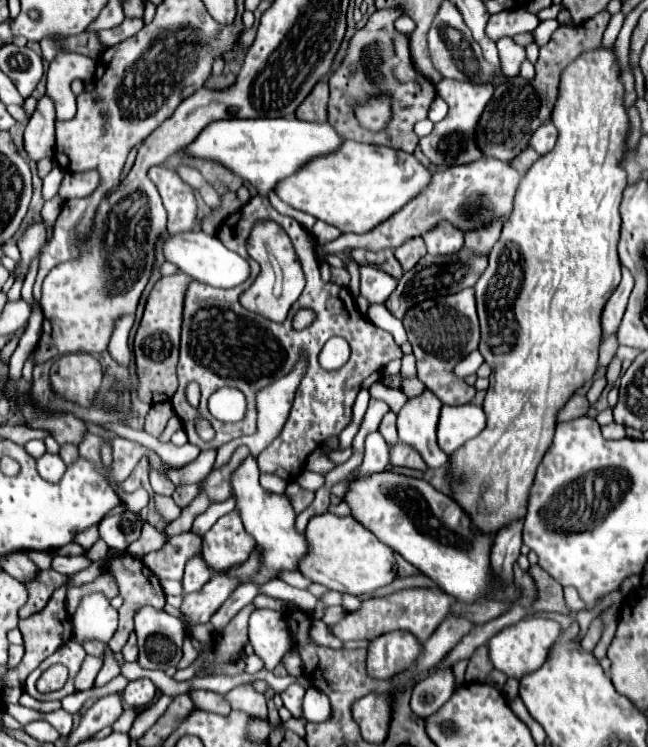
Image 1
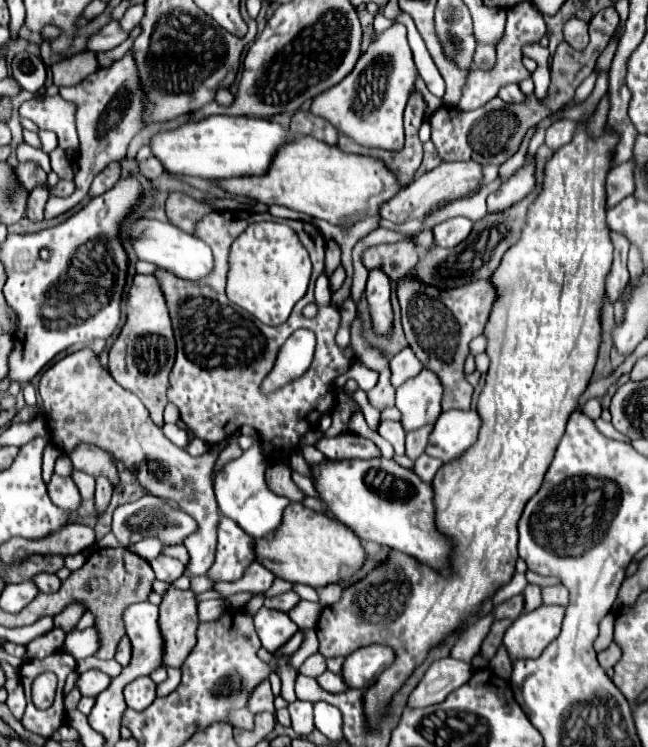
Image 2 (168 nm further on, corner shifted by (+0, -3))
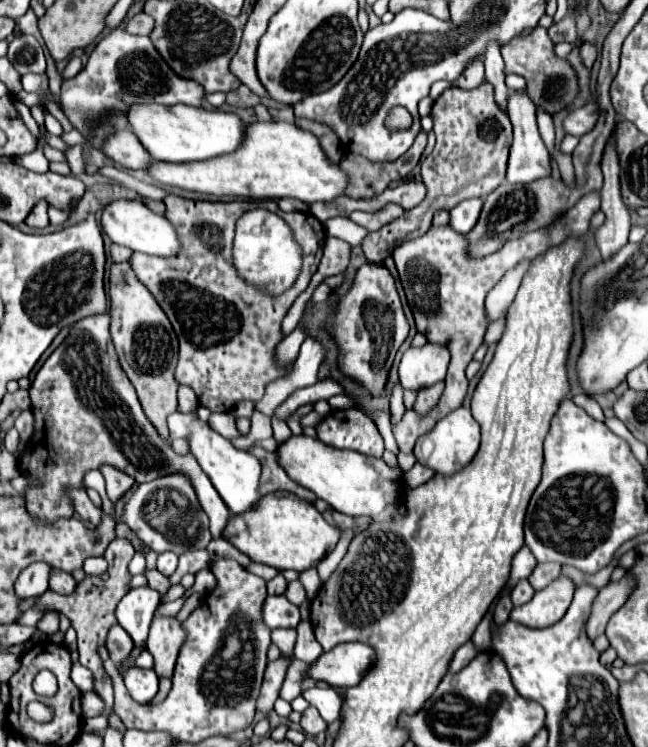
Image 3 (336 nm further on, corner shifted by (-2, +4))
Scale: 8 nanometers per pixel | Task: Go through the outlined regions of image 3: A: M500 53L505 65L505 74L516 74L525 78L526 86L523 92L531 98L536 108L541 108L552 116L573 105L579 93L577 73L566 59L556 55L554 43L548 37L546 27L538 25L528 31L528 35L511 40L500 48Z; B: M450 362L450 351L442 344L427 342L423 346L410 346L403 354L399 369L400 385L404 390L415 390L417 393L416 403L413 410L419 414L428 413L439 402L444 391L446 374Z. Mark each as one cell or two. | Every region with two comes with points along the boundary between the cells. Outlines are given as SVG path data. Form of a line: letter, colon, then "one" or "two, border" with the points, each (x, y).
A: one
B: two, border (443, 381), (438, 380), (434, 384), (426, 385), (417, 393)

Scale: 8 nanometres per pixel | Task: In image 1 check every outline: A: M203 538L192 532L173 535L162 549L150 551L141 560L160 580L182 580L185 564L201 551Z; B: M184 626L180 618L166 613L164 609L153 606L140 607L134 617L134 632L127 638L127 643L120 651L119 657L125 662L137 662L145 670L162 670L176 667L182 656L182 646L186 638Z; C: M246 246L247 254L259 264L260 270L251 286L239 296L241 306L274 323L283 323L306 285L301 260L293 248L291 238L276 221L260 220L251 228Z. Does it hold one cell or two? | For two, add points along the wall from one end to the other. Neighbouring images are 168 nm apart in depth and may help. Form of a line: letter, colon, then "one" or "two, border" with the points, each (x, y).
A: one
B: two, border (134, 631), (137, 642), (136, 661)
C: one

